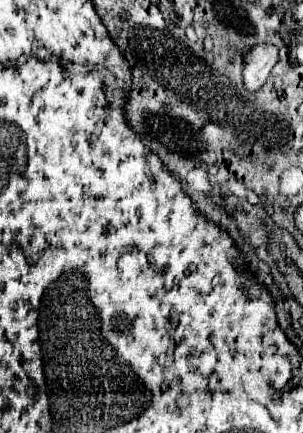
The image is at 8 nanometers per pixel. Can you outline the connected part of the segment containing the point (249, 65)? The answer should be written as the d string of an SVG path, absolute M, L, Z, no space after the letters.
M270 44L254 46L250 52L244 52L244 86L250 94L256 94L268 80L274 64L278 62L278 50Z

